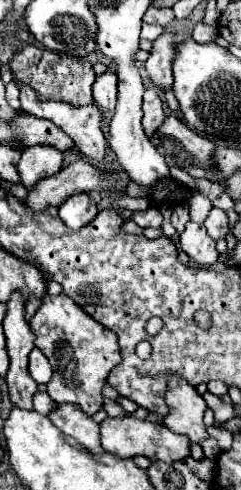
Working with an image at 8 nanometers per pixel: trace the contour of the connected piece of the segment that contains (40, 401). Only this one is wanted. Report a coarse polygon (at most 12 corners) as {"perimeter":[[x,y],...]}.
{"perimeter":[[47,393],[33,395],[33,409],[47,415],[51,411],[51,397]]}

